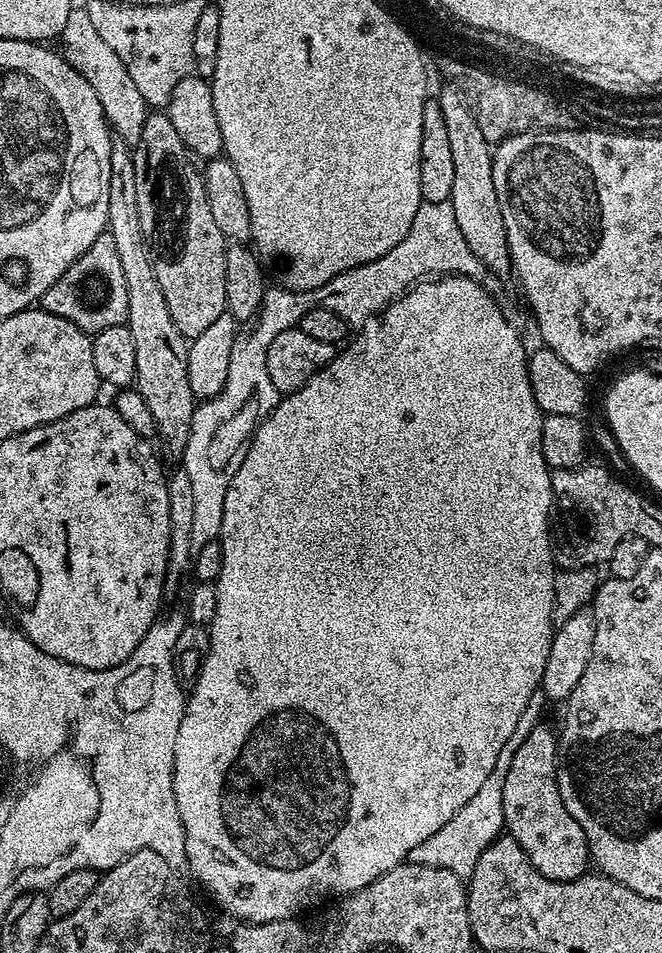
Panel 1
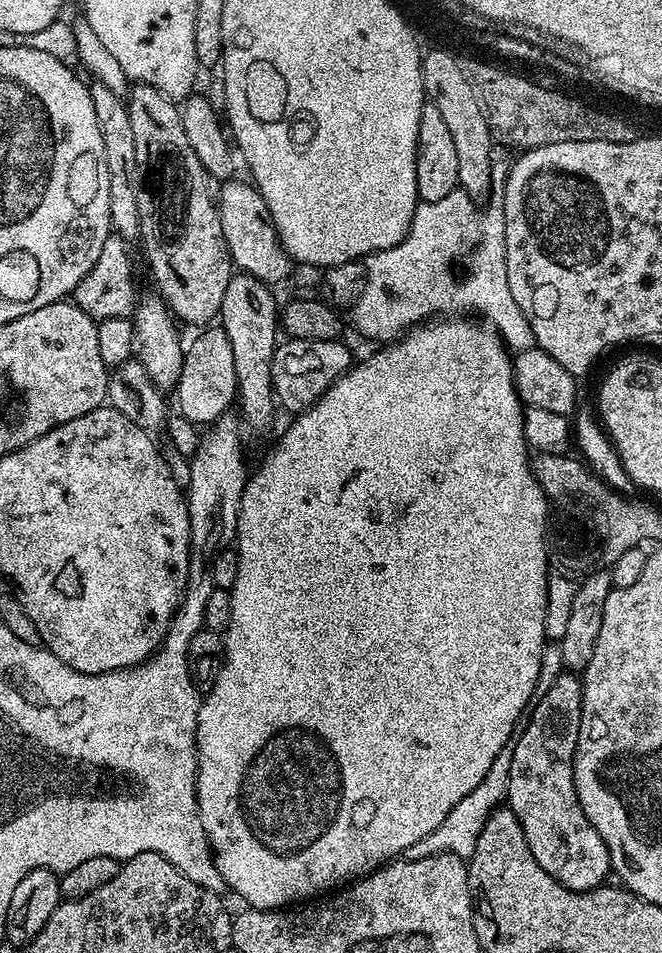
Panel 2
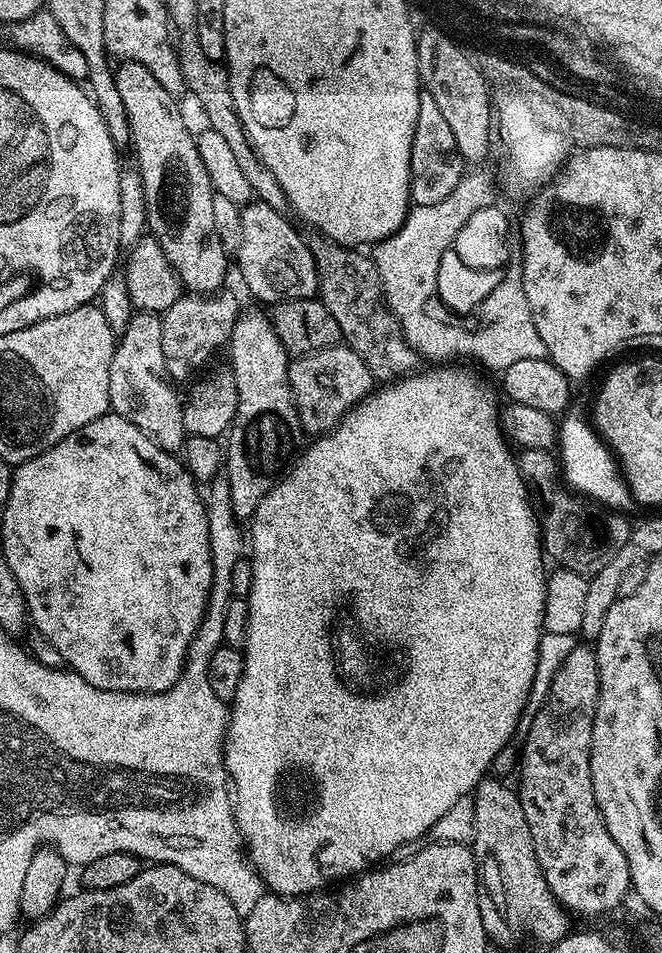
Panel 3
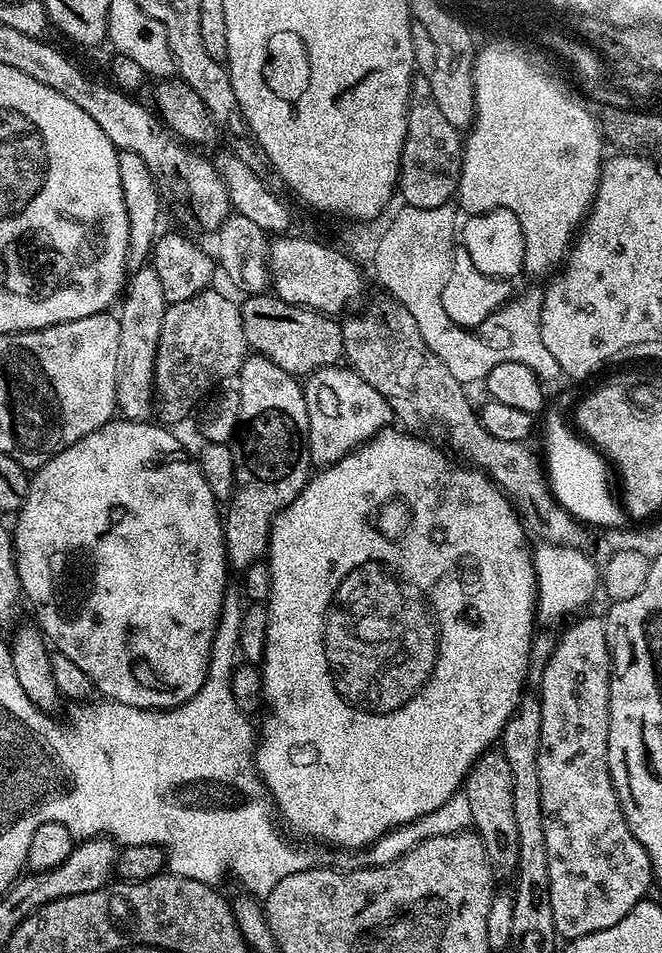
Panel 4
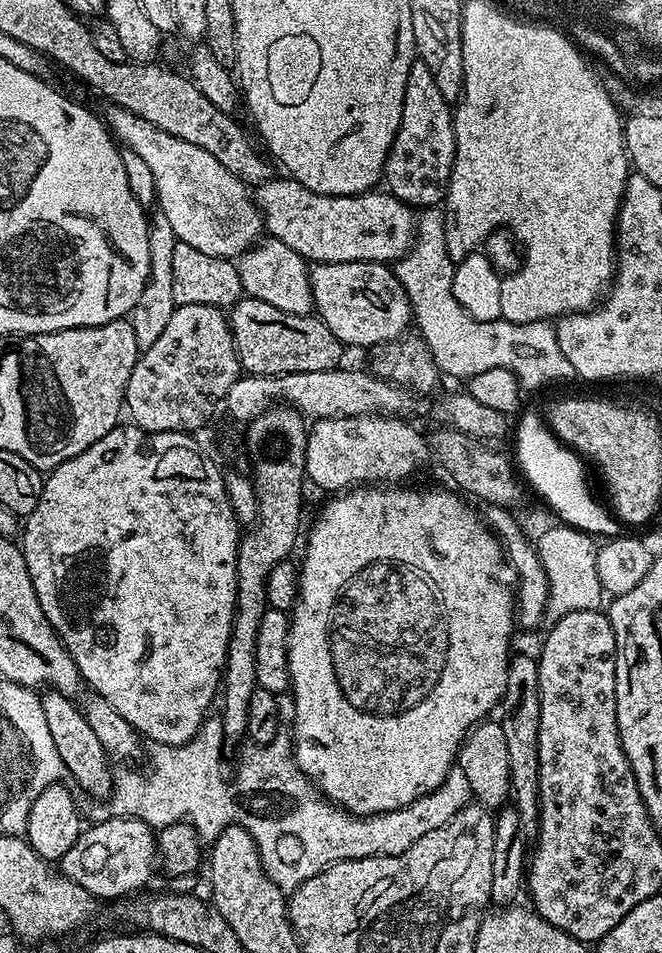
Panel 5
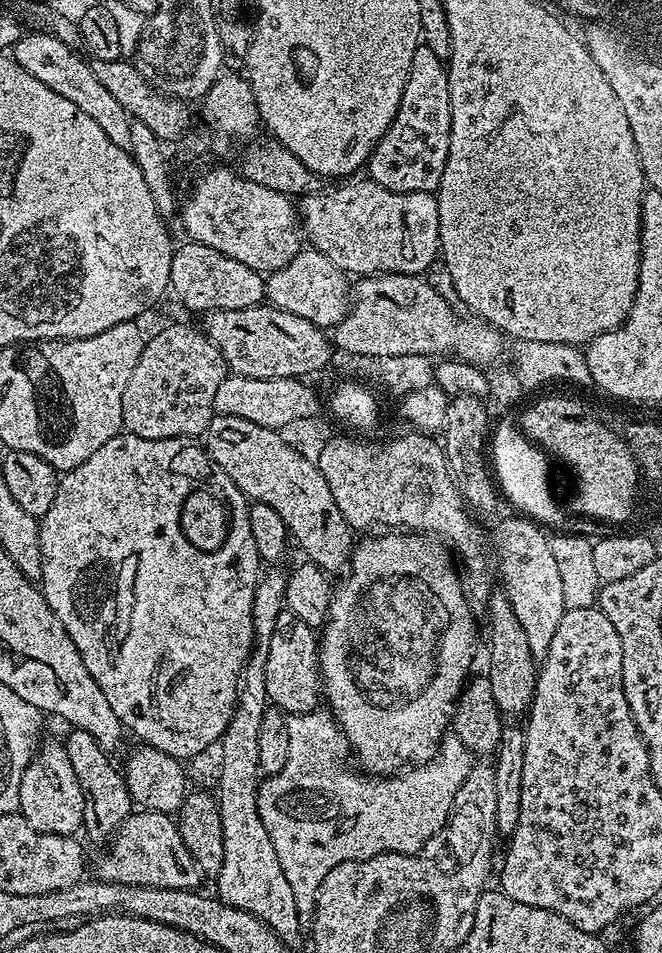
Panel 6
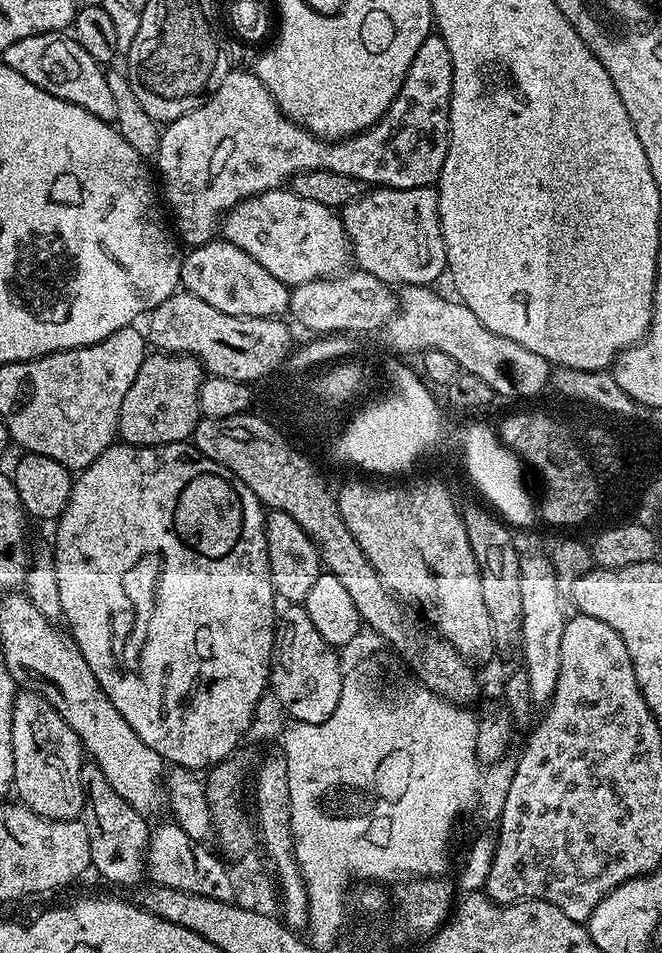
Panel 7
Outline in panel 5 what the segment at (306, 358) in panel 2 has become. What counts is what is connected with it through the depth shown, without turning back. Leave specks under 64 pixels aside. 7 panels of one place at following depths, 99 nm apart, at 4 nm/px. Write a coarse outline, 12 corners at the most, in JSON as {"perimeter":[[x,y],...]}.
{"perimeter":[[404,418],[311,425],[307,479],[327,494],[404,482],[430,444]]}

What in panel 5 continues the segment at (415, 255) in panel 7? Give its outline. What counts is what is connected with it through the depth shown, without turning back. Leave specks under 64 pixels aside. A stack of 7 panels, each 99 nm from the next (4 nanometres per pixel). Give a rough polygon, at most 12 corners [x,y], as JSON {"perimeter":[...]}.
{"perimeter":[[255,185],[267,235],[307,262],[402,259],[417,213],[387,190]]}

